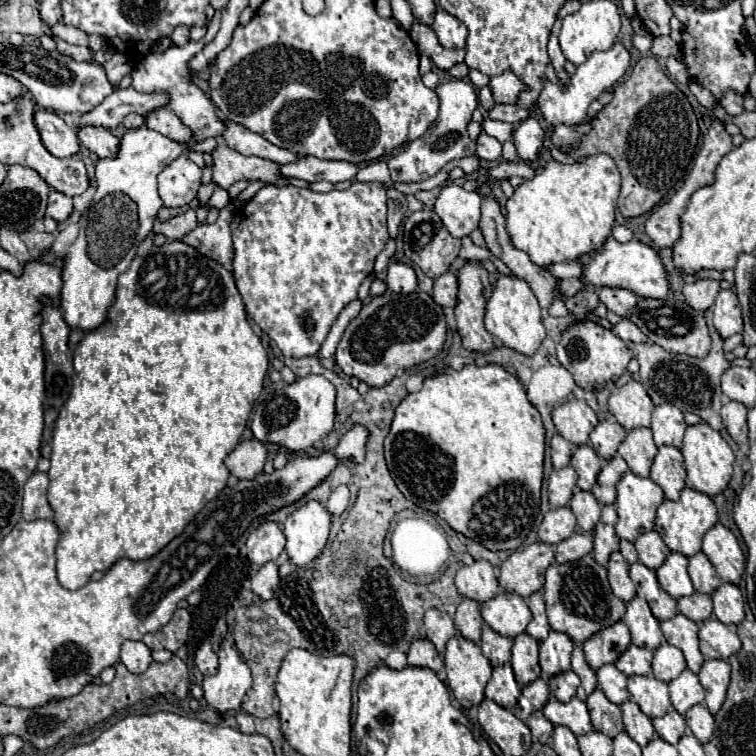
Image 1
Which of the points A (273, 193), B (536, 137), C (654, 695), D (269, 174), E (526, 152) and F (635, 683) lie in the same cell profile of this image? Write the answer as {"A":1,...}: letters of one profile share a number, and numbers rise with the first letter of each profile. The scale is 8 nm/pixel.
{"A":1,"B":2,"C":3,"D":4,"E":2,"F":3}

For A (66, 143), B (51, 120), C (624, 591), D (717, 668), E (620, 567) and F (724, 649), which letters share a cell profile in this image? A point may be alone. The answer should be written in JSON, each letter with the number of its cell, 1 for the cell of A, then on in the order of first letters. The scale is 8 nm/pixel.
{"A":1,"B":1,"C":2,"D":3,"E":2,"F":4}

